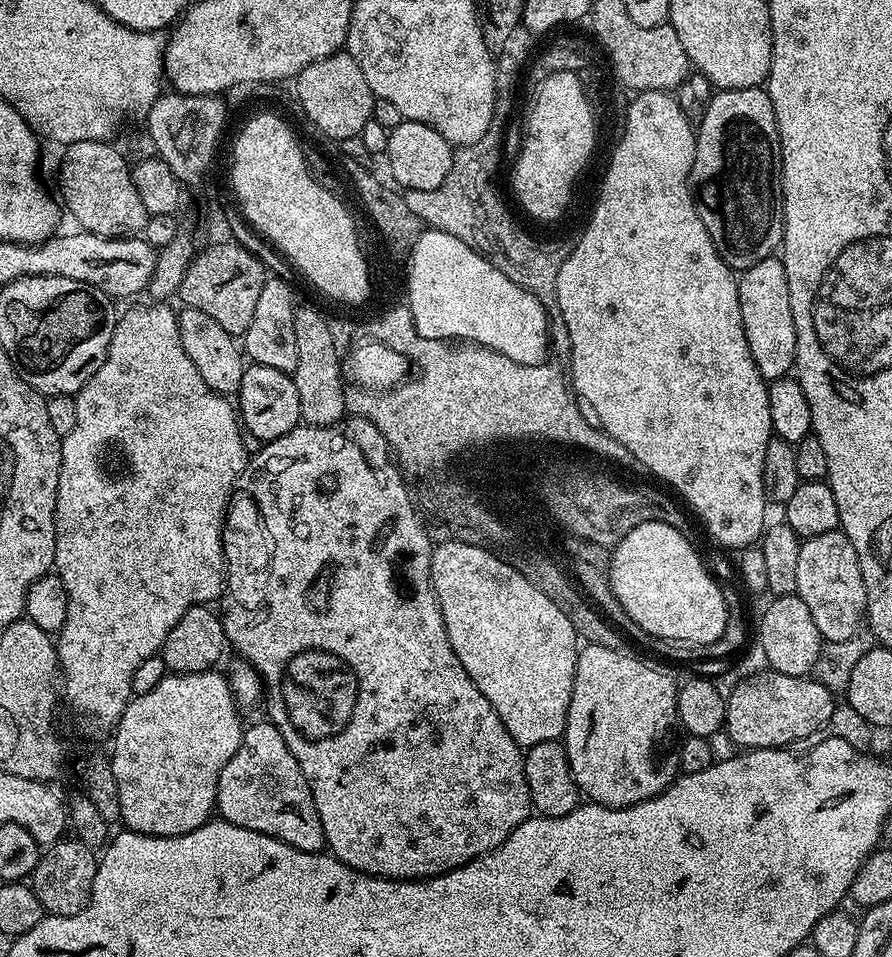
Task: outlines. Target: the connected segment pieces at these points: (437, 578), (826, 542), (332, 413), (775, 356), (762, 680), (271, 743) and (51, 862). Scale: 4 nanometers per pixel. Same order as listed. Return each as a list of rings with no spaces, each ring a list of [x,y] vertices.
[[[447,540],[445,544],[436,544],[433,547],[432,585],[440,603],[442,618],[446,622],[450,646],[454,646],[454,654],[458,654],[458,662],[462,662],[466,674],[470,674],[474,686],[478,686],[478,690],[482,690],[482,694],[486,694],[486,702],[490,702],[490,706],[494,706],[498,718],[502,718],[502,726],[506,726],[506,730],[510,730],[510,738],[514,738],[514,742],[524,750],[538,746],[538,742],[560,740],[564,735],[564,727],[568,721],[578,651],[578,637],[574,627],[570,626],[570,618],[566,618],[566,614],[562,614],[562,610],[558,610],[558,606],[554,606],[554,602],[550,602],[550,598],[546,598],[546,594],[542,594],[542,590],[538,590],[538,586],[534,586],[528,581],[515,566],[507,564],[500,559],[497,553],[487,548],[470,546],[466,542]]]
[[[837,530],[830,534],[807,537],[798,550],[796,576],[798,577],[798,586],[795,595],[800,596],[802,602],[806,602],[806,606],[810,609],[814,623],[818,625],[821,641],[846,642],[846,638],[861,631],[868,610],[868,591],[862,582],[862,566],[858,566],[858,554],[850,542],[850,538],[846,538],[844,532]]]
[[[304,306],[297,307],[294,314],[294,338],[298,345],[294,379],[298,390],[301,421],[314,428],[339,424],[346,416],[344,411],[346,380],[342,375],[342,356],[336,353],[338,341],[328,337],[322,320],[317,319],[317,316],[312,315],[312,311]]]
[[[773,254],[754,262],[738,276],[738,302],[750,358],[766,382],[785,379],[796,367],[796,331],[794,310],[790,310],[790,286],[786,282],[784,261]]]
[[[763,670],[757,676],[736,684],[726,696],[726,718],[724,728],[728,736],[737,744],[737,749],[751,750],[754,748],[788,748],[796,746],[799,740],[815,734],[818,728],[823,729],[827,725],[832,713],[836,711],[838,704],[834,702],[832,689],[815,678],[808,676],[787,676],[781,672]]]
[[[270,722],[263,723],[249,723],[245,727],[244,737],[234,758],[226,762],[218,778],[215,811],[219,819],[261,832],[298,850],[325,851],[322,822],[318,818],[306,774],[302,774],[298,758],[290,754],[286,738],[282,738],[282,734],[278,734]]]
[[[61,838],[47,845],[41,851],[38,866],[30,877],[32,890],[42,902],[45,913],[50,916],[73,916],[87,908],[94,890],[97,863],[97,853],[81,840]]]

